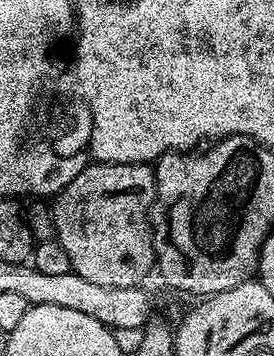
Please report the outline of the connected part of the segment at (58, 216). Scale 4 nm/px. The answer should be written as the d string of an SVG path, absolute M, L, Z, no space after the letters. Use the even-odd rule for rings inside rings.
M86 163L84 170L78 172L74 180L65 189L58 192L52 201L53 221L55 222L55 239L67 250L67 258L72 272L85 278L87 282L95 282L98 286L115 286L119 288L135 288L142 283L141 279L155 268L153 258L153 229L149 222L149 212L153 208L153 199L157 189L157 177L154 169L147 164L99 164Z

